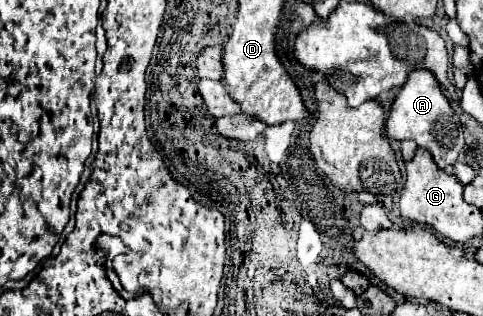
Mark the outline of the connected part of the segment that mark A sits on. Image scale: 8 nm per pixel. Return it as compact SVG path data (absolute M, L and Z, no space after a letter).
M415 69L407 75L407 81L403 83L395 101L391 103L391 111L385 123L385 133L389 139L395 141L413 139L419 147L427 149L433 155L433 161L441 169L455 163L459 153L465 151L463 125L455 115L455 111L451 109L445 95L441 93L435 75L427 69Z

